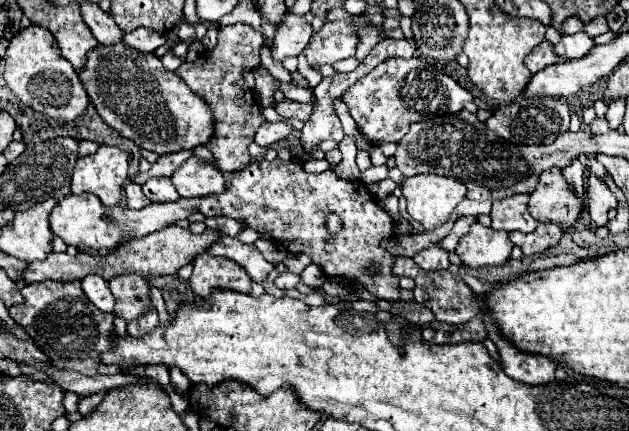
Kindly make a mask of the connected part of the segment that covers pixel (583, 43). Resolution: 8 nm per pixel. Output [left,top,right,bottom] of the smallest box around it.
[555,32,595,60]

